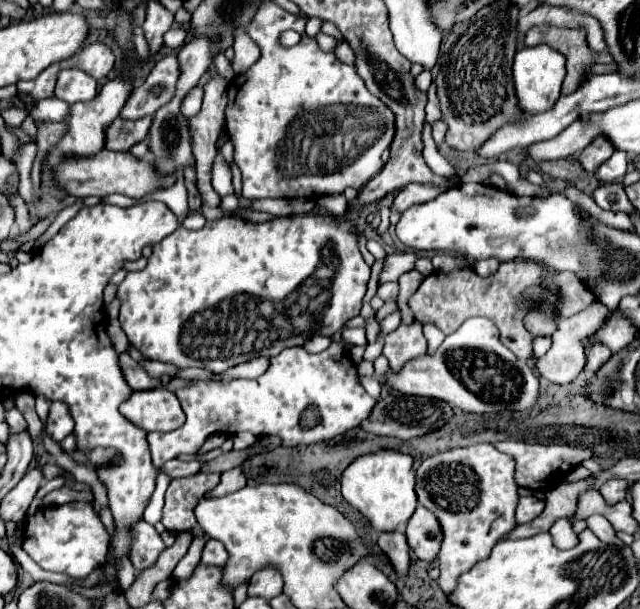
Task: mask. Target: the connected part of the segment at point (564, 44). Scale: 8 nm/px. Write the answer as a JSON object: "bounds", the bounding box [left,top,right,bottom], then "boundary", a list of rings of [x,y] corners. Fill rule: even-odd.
{"bounds":[525,25,613,95],"boundary":[[[549,25],[531,27],[525,35],[525,45],[535,47],[535,45],[541,45],[541,43],[553,47],[555,51],[559,51],[567,59],[567,63],[565,63],[567,75],[565,75],[565,81],[563,81],[563,87],[561,87],[561,95],[571,95],[577,89],[583,73],[586,73],[590,65],[606,65],[613,61],[607,51],[593,53],[587,47],[585,33],[581,29],[567,31],[567,29],[549,27]]]}

